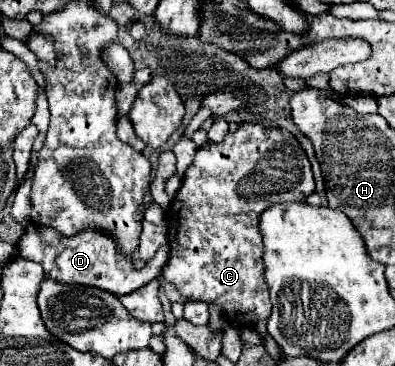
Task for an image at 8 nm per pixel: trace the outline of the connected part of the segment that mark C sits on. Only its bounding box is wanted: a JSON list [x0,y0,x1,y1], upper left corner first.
[163,123,315,327]

